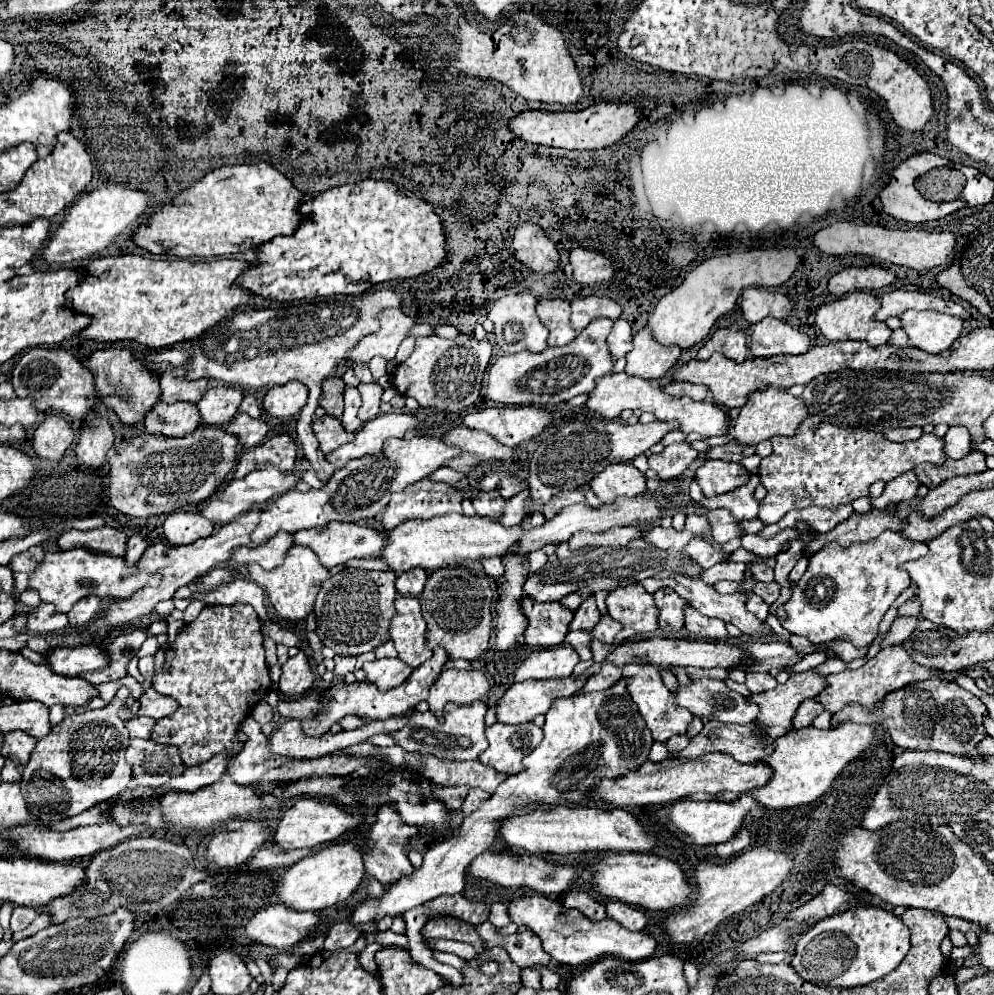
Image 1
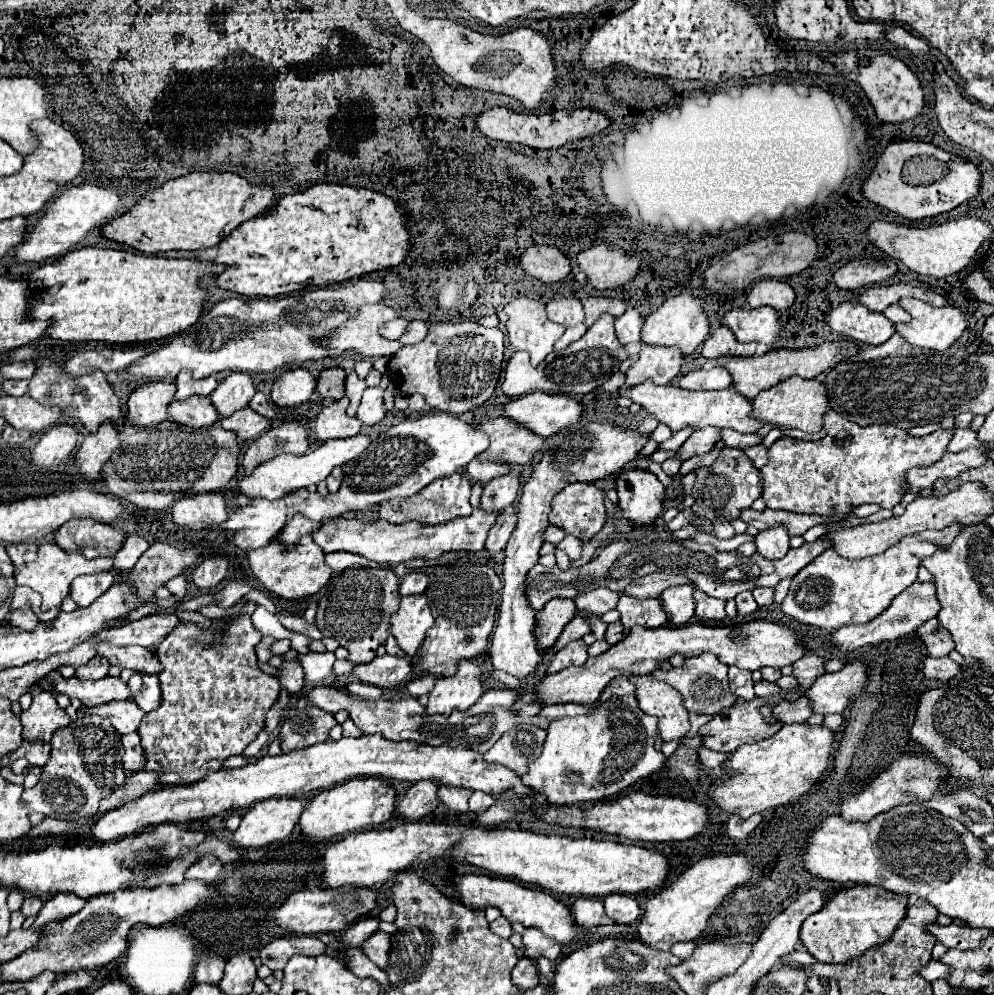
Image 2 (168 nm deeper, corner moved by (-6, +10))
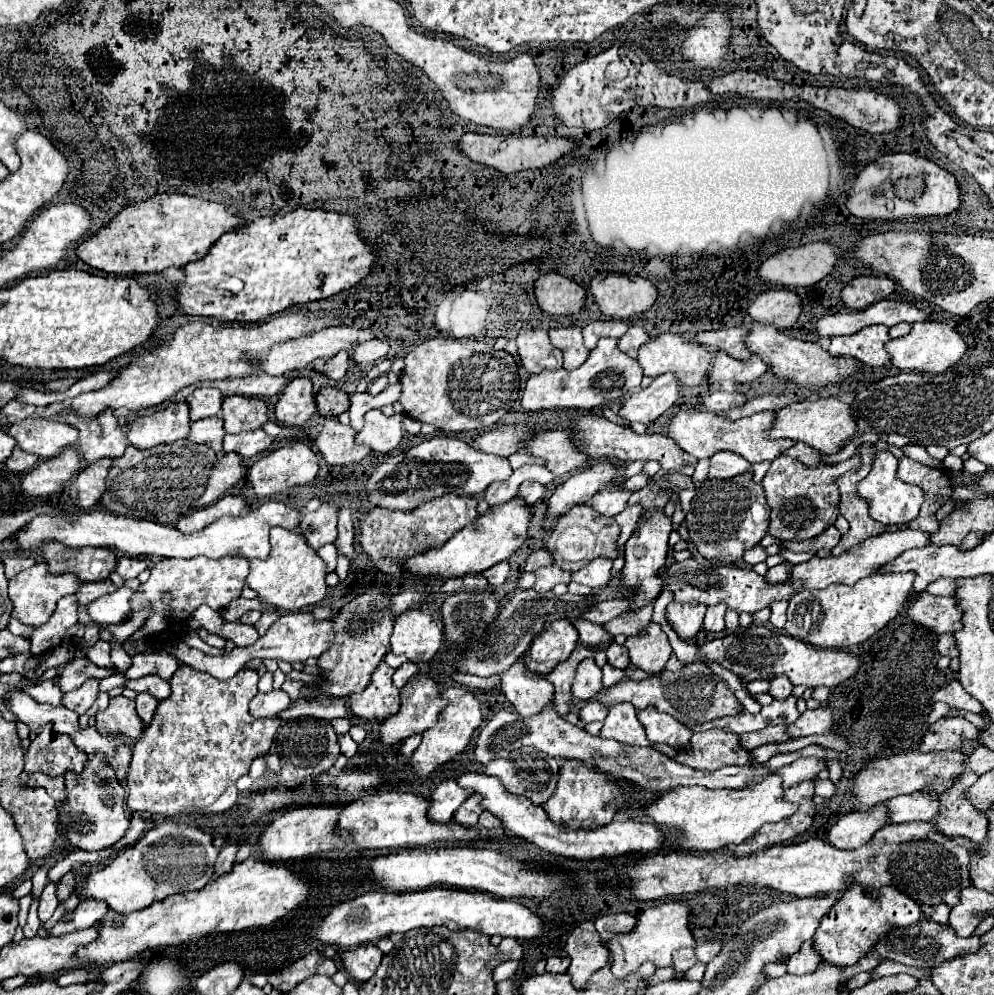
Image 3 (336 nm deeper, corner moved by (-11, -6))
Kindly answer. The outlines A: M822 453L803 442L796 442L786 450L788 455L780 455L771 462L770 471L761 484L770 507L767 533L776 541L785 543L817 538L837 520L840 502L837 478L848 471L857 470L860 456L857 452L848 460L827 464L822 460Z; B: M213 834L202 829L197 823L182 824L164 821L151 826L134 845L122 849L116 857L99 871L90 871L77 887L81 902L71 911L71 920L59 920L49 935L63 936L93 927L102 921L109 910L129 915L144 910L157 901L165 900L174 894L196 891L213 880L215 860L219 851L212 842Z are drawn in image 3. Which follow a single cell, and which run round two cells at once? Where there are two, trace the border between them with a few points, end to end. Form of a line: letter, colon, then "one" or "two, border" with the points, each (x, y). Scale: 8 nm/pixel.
A: two, border (786, 455), (794, 457), (810, 467), (825, 463)
B: two, border (81, 899), (101, 899), (110, 909)

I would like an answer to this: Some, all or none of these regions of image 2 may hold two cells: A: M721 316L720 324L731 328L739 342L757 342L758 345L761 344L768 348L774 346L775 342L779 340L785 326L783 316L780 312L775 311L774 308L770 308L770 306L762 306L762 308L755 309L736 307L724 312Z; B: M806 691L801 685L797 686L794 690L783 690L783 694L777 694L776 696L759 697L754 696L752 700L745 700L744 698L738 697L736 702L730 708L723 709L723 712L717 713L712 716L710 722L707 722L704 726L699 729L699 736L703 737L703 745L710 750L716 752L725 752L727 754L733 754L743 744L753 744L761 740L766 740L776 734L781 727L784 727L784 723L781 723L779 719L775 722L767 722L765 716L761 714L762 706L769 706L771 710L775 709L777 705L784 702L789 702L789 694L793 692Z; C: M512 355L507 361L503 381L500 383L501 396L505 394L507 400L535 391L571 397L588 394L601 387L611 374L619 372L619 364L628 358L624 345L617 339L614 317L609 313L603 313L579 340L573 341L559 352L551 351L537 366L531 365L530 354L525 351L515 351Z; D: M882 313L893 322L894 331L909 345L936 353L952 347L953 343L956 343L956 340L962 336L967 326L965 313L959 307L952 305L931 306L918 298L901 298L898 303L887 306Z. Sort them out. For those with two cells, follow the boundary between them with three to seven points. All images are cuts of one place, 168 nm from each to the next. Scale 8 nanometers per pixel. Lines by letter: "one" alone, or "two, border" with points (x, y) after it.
A: one
B: one
C: one
D: two, border (898, 303), (910, 315), (910, 320), (894, 325)

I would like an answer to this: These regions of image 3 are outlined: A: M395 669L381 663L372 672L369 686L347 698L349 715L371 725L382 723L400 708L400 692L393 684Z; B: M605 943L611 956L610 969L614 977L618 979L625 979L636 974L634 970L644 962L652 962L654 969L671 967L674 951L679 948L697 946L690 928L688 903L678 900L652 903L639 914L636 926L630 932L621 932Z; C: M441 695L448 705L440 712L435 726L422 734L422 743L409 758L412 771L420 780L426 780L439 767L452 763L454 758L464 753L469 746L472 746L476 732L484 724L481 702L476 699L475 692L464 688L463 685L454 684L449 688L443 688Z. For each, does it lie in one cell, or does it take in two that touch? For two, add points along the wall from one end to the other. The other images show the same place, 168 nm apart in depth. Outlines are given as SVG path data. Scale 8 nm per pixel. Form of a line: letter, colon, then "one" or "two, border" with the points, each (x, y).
A: one
B: one
C: one

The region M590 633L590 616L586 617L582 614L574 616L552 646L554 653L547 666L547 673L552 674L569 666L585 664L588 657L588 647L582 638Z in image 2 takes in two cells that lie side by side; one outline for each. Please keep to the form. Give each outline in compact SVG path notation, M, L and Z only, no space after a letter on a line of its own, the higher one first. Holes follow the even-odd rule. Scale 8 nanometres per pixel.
M582 614L574 616L561 632L561 635L552 646L553 651L559 651L561 647L567 646L569 642L582 639L583 636L591 633L590 616Z
M582 639L569 642L567 646L554 651L551 662L547 666L547 673L560 672L569 666L582 666L588 657L588 647Z

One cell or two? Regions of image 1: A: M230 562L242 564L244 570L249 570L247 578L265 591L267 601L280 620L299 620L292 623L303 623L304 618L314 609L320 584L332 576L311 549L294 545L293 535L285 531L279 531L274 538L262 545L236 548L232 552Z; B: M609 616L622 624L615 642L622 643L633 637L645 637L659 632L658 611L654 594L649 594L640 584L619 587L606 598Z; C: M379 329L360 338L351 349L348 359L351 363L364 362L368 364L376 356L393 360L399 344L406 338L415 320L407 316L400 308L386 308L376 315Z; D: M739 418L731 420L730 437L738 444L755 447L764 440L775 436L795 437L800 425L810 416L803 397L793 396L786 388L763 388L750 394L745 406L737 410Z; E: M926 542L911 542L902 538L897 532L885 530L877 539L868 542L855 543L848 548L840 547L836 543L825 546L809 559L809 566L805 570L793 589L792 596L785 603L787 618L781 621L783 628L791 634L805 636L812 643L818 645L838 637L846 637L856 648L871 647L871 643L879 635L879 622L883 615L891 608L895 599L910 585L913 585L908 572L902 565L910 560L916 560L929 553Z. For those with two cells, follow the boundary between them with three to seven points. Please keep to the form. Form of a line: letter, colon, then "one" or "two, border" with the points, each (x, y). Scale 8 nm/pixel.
A: two, border (294, 545), (286, 552), (282, 562), (270, 570), (256, 562), (250, 562), (244, 567)
B: one
C: one
D: one
E: one

